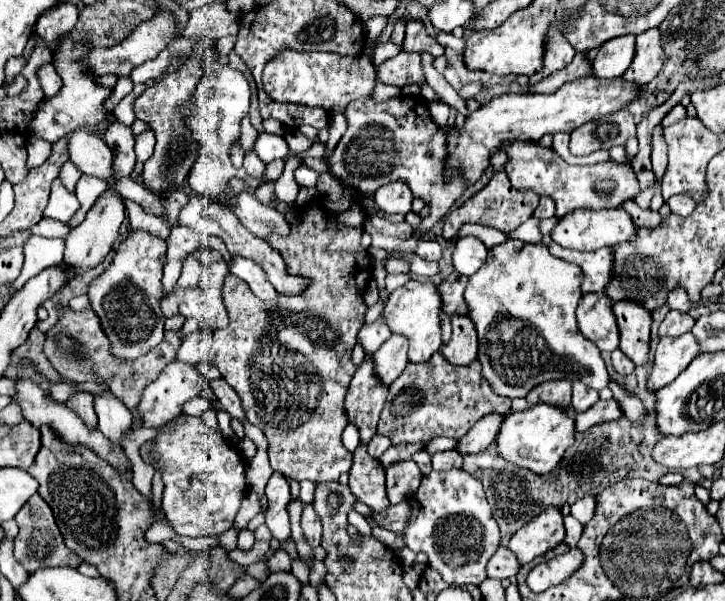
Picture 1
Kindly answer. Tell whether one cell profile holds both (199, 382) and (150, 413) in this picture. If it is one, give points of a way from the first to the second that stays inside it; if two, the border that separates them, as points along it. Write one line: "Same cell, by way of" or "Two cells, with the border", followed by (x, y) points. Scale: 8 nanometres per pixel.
Same cell, by way of (174, 394)

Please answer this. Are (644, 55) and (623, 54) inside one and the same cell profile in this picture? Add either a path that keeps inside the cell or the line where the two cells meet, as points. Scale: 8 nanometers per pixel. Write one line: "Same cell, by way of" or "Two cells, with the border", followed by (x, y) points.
Two cells, with the border (621, 78), (623, 76), (623, 73), (625, 73), (625, 71), (629, 68), (630, 62), (633, 62), (635, 36)

